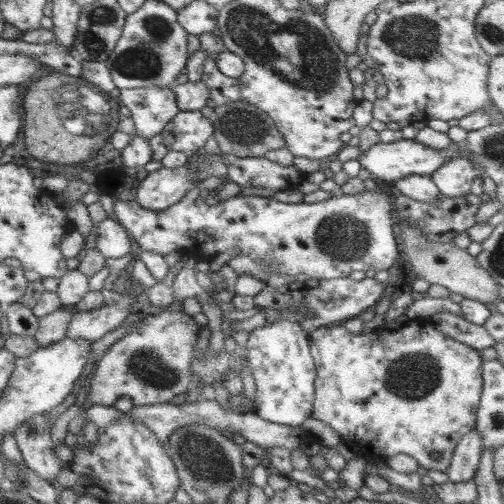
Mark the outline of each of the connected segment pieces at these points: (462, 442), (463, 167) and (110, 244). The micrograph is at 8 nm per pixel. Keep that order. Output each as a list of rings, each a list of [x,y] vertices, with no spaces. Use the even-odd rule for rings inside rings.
[[[476,428],[462,436],[456,445],[447,474],[453,483],[467,482],[475,478],[481,463],[482,438]]]
[[[454,158],[442,164],[430,175],[432,182],[446,198],[456,198],[470,192],[477,172],[466,158]]]
[[[107,217],[96,224],[96,247],[104,259],[116,259],[126,256],[128,252],[135,252],[135,243],[129,232],[126,232],[118,220]]]

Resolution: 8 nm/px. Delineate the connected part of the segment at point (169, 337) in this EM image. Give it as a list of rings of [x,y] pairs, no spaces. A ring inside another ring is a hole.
[[[170,310],[140,317],[144,319],[142,324],[134,323],[94,364],[88,391],[92,404],[112,406],[119,398],[128,398],[134,407],[164,404],[191,388],[194,380],[190,365],[202,321],[183,311]]]

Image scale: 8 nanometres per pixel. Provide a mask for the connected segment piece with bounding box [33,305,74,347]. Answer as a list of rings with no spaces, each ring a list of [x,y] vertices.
[[[62,305],[56,312],[39,318],[38,329],[33,336],[38,342],[38,347],[50,346],[62,340],[68,332],[72,315],[74,315],[74,310],[71,310],[70,306]]]

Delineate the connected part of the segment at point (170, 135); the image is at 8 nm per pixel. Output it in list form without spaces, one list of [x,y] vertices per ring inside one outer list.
[[[200,111],[178,112],[161,132],[163,145],[168,150],[184,152],[187,156],[203,150],[206,140],[213,135],[211,120]]]

